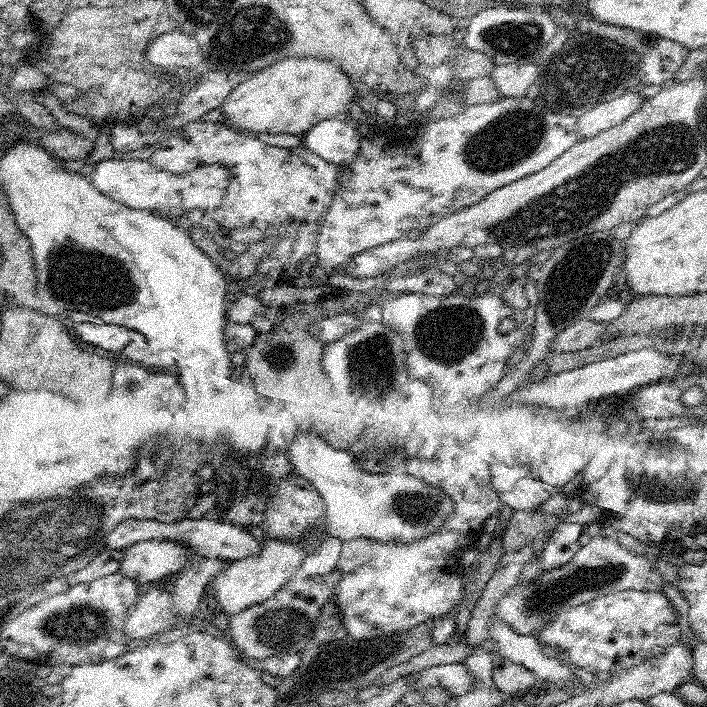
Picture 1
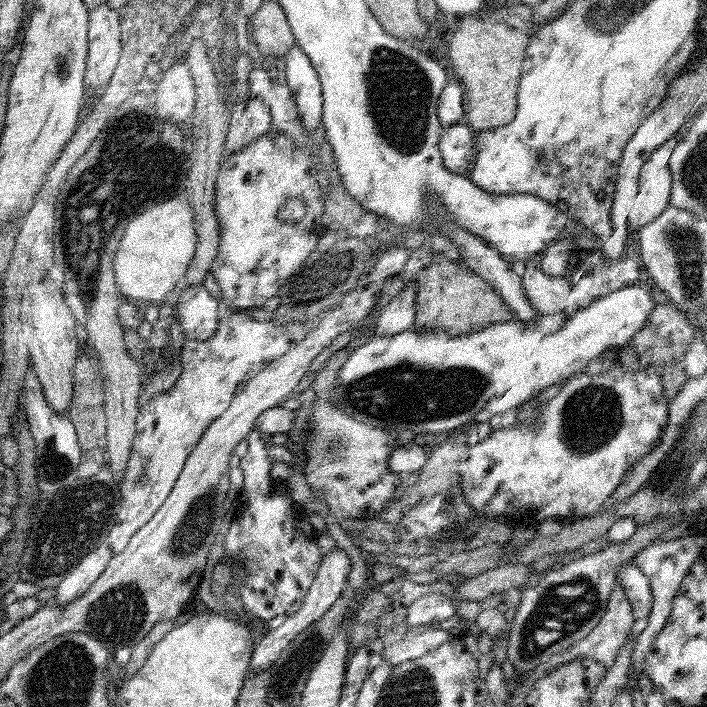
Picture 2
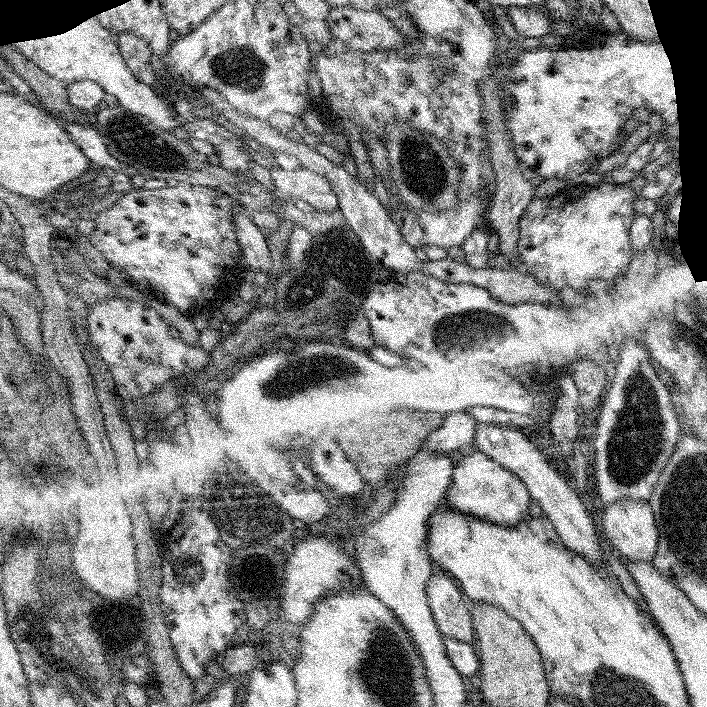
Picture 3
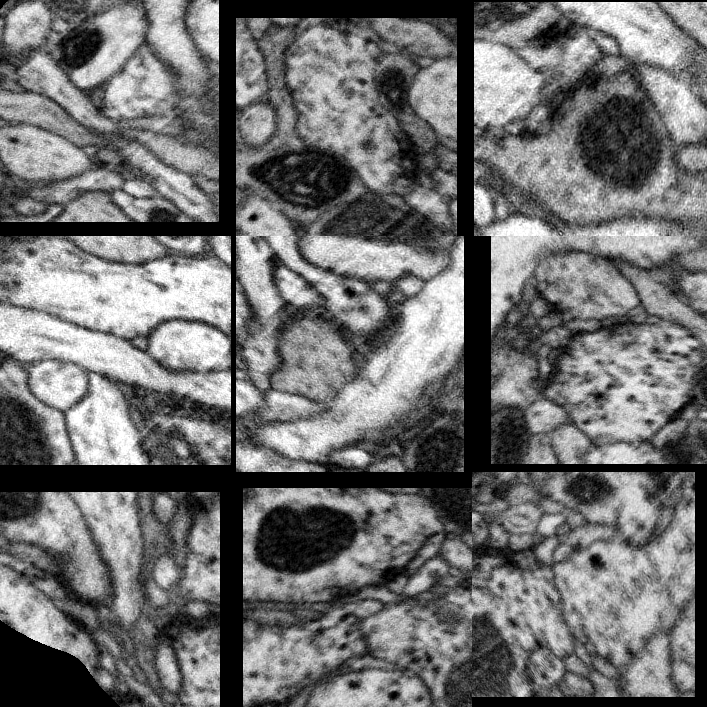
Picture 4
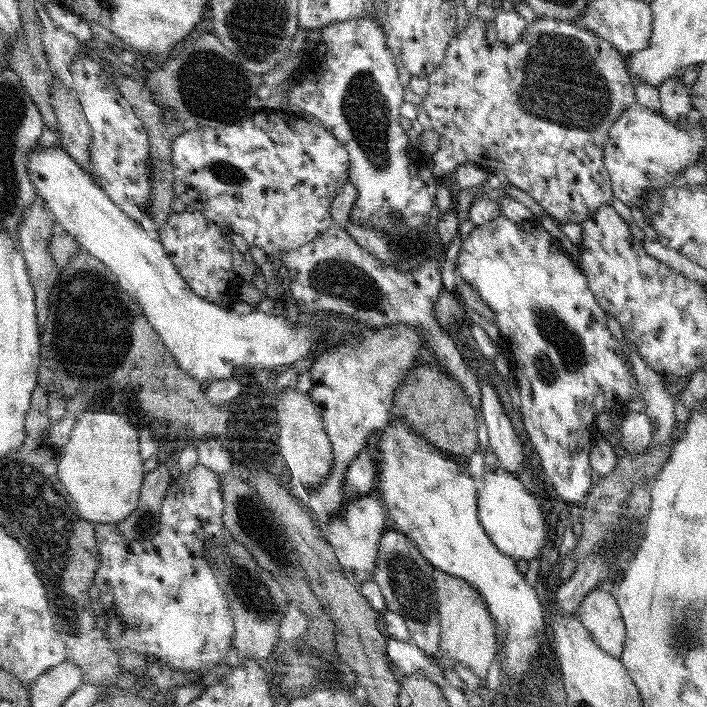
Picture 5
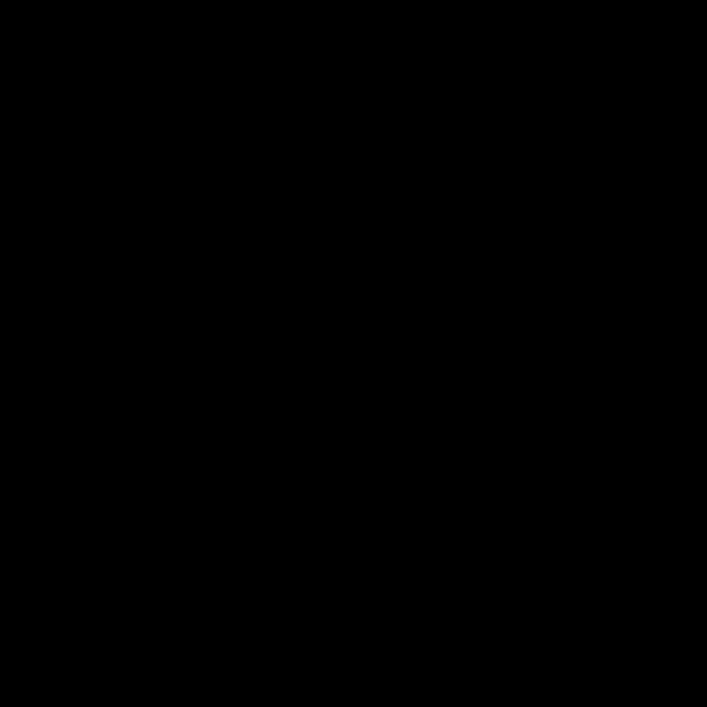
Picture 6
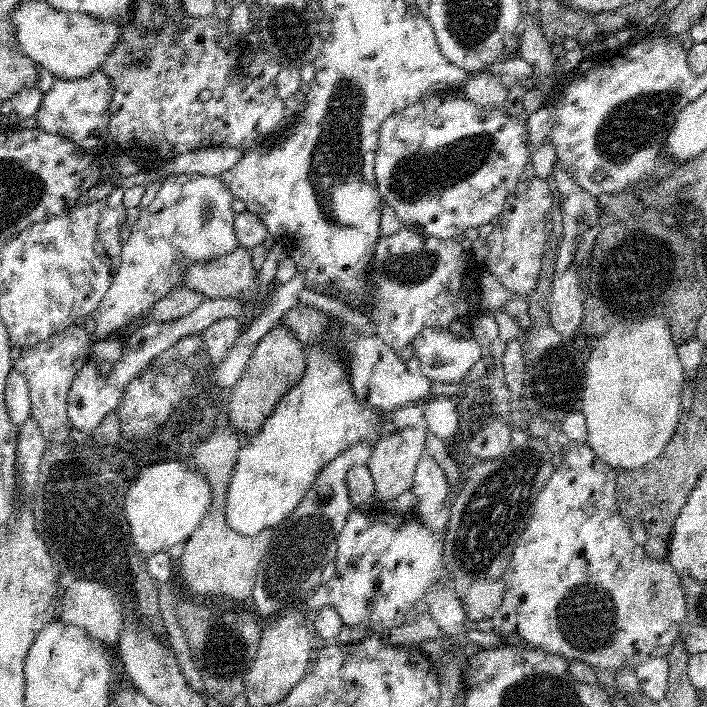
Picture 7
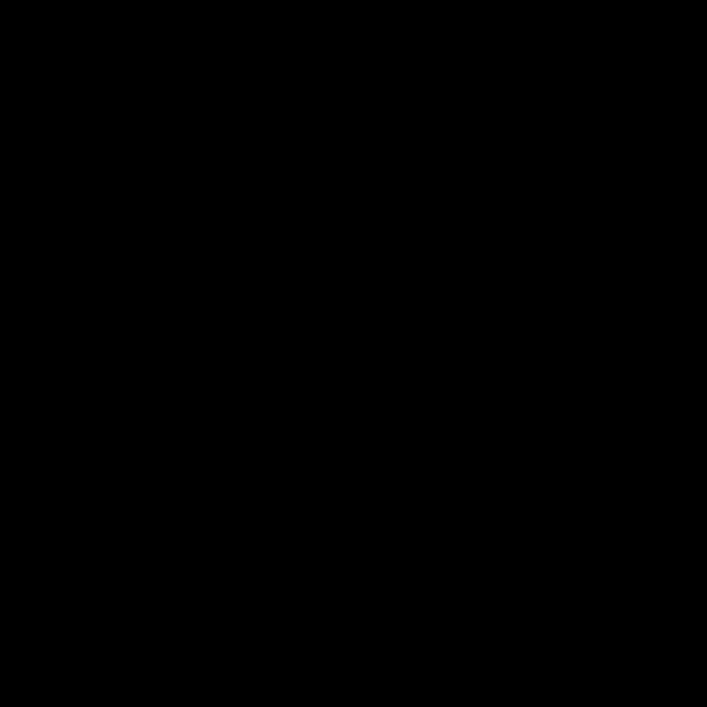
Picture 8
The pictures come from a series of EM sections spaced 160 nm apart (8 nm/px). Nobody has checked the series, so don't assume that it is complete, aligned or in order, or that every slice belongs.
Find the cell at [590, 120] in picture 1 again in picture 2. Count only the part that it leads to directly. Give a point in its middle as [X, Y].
[75, 583]

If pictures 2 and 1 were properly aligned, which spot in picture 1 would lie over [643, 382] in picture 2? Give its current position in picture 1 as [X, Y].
[322, 603]

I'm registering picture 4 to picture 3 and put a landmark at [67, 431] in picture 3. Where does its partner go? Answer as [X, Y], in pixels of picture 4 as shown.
[578, 160]

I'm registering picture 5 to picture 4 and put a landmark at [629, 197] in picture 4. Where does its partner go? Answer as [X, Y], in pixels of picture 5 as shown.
[108, 290]

